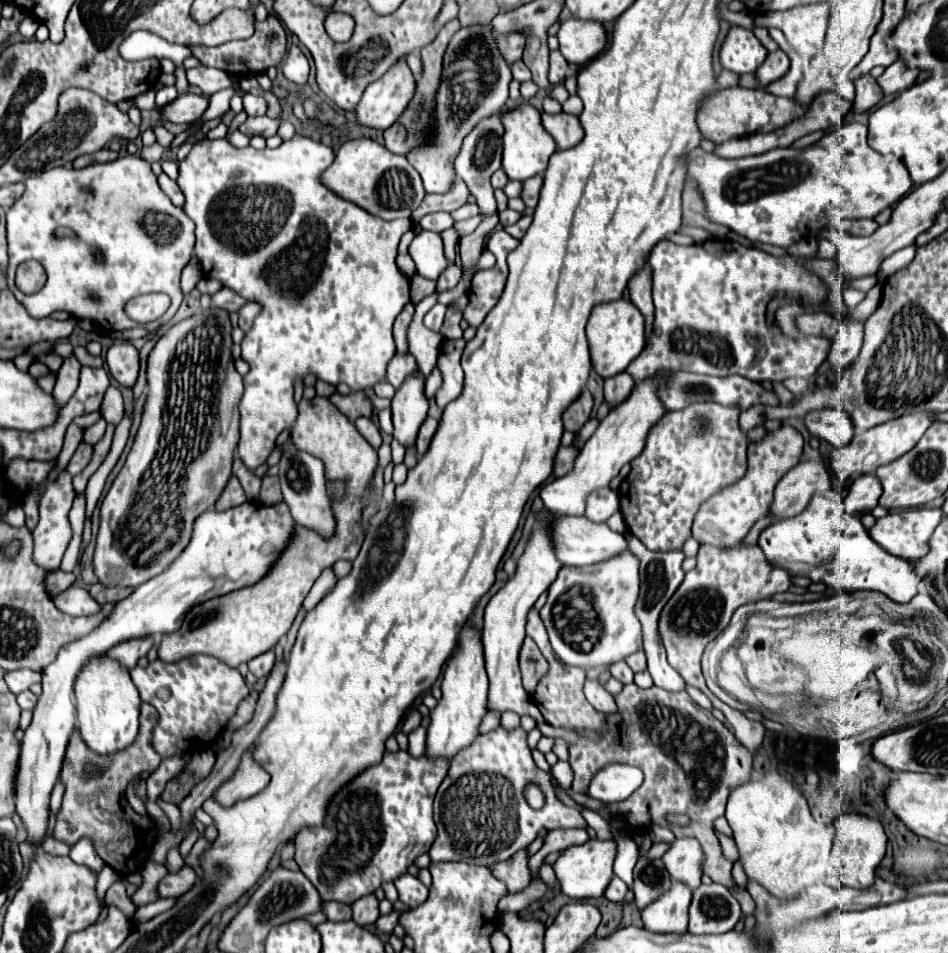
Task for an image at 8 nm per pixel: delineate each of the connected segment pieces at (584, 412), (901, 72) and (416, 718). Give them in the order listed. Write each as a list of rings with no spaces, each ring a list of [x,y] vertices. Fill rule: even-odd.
[[[584,390],[580,394],[580,398],[564,412],[564,416],[562,416],[564,430],[578,432],[590,420],[590,414],[592,414],[592,394],[588,390]]]
[[[898,60],[892,66],[888,66],[884,74],[876,78],[876,82],[880,84],[882,92],[890,96],[890,94],[900,94],[906,88],[910,88],[916,82],[916,76],[918,76],[918,70],[910,70]]]
[[[418,710],[410,712],[410,714],[406,716],[404,724],[402,724],[402,732],[404,732],[404,734],[410,734],[412,730],[416,730],[416,728],[420,726],[420,720],[422,720],[422,716],[420,716],[420,712],[418,712]]]

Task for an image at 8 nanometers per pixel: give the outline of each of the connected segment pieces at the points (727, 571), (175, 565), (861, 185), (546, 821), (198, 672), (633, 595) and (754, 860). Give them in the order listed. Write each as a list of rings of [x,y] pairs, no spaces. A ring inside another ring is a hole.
[[[700,546],[696,568],[686,572],[684,582],[674,592],[674,596],[666,602],[666,606],[660,614],[658,632],[660,632],[660,638],[668,652],[668,662],[680,672],[680,676],[686,680],[686,684],[702,690],[712,700],[714,708],[724,712],[734,736],[750,752],[756,752],[756,748],[762,744],[766,728],[760,722],[754,722],[754,720],[746,718],[742,712],[730,708],[728,704],[724,704],[720,698],[716,698],[708,690],[704,676],[702,676],[700,658],[702,658],[706,644],[712,642],[728,626],[730,616],[734,614],[734,610],[738,606],[770,598],[778,592],[788,592],[790,588],[792,588],[792,576],[788,572],[784,572],[782,568],[768,564],[758,546],[750,546],[750,548]]]
[[[244,502],[226,512],[206,510],[194,522],[190,544],[162,574],[150,578],[128,598],[120,600],[112,614],[106,616],[88,636],[60,648],[56,660],[42,672],[42,694],[34,708],[34,718],[22,738],[16,776],[16,812],[20,814],[32,844],[40,846],[46,834],[50,792],[60,776],[66,746],[76,728],[74,684],[84,664],[106,654],[120,642],[176,632],[182,626],[184,614],[192,606],[256,584],[280,556],[282,548],[288,544],[288,536],[292,536],[292,530],[294,520],[284,502],[276,506],[256,506],[254,502]]]
[[[850,122],[834,132],[828,132],[816,144],[802,150],[776,148],[762,156],[748,156],[736,160],[724,160],[698,148],[688,158],[688,172],[696,180],[698,192],[704,200],[704,214],[710,222],[722,224],[748,240],[788,248],[790,244],[810,234],[812,220],[814,228],[822,230],[826,226],[826,220],[874,218],[884,208],[890,208],[912,190],[912,180],[908,176],[906,166],[896,156],[882,156],[874,152],[866,142],[866,132],[868,128],[864,124]]]
[[[498,726],[496,730],[478,736],[472,746],[464,748],[452,760],[452,766],[436,792],[434,822],[438,826],[438,838],[428,852],[432,862],[458,860],[482,866],[508,860],[512,854],[532,844],[540,830],[550,832],[556,828],[586,826],[578,810],[564,806],[556,798],[550,774],[536,768],[522,726],[514,730]],[[526,782],[540,784],[546,796],[544,808],[532,810],[526,804],[522,796]]]
[[[206,654],[178,662],[154,660],[146,668],[136,666],[130,676],[140,692],[142,702],[152,704],[160,714],[160,720],[152,732],[152,746],[162,758],[174,756],[176,752],[192,754],[208,748],[218,740],[238,704],[250,694],[246,680],[236,668],[230,668],[222,660]]]
[[[624,552],[608,562],[600,562],[594,566],[562,566],[558,572],[558,578],[552,584],[552,590],[548,588],[548,600],[544,608],[540,610],[540,618],[548,630],[552,650],[556,658],[566,664],[566,666],[580,666],[580,668],[602,668],[602,666],[612,666],[626,656],[642,650],[642,628],[640,620],[636,620],[636,600],[640,592],[640,580],[638,580],[638,560],[632,556],[632,552]],[[574,586],[588,588],[592,594],[592,608],[598,614],[600,622],[600,636],[590,648],[590,652],[584,652],[580,648],[580,642],[572,640],[572,634],[560,634],[558,632],[558,612],[552,612],[552,608],[558,604],[558,600],[570,592]]]
[[[766,772],[760,780],[748,780],[734,788],[728,798],[726,818],[734,832],[744,872],[774,896],[794,898],[826,874],[834,832],[824,824],[816,824],[806,798],[784,774]]]

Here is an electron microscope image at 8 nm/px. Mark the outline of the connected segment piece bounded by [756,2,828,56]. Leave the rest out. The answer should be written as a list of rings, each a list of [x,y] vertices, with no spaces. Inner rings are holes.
[[[828,2],[796,6],[784,12],[756,16],[756,26],[780,28],[798,54],[816,54],[824,46],[828,30]]]

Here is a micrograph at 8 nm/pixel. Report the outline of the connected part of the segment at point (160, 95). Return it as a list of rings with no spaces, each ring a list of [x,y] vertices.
[[[166,86],[166,88],[162,88],[162,90],[158,90],[158,92],[156,92],[156,106],[158,106],[158,108],[162,108],[162,106],[170,104],[176,96],[178,96],[176,86]]]

